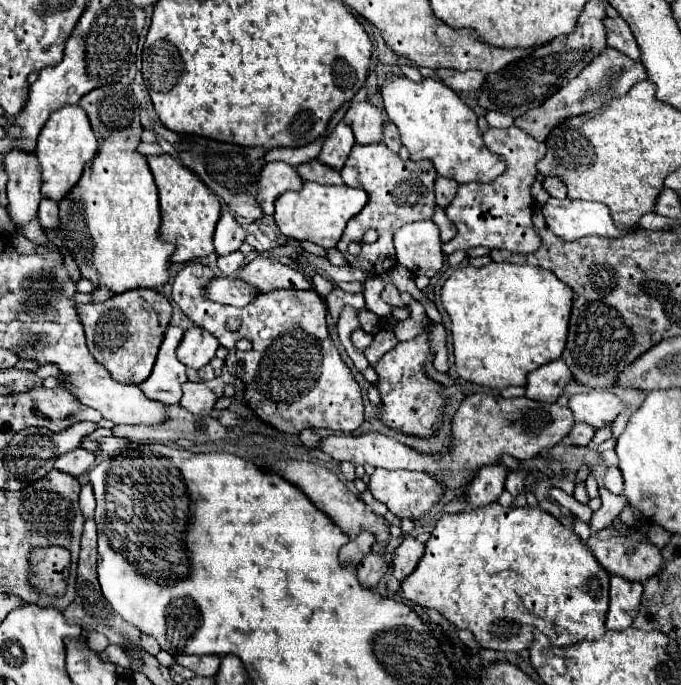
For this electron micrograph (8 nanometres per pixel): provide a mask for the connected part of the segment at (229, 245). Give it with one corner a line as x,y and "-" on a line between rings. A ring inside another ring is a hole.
224,212
218,220
216,232
214,232
214,246
216,246
216,254
218,256
226,256
230,252
236,252
240,248
240,244
244,242
244,230
240,228
240,224
234,220
234,216
230,212

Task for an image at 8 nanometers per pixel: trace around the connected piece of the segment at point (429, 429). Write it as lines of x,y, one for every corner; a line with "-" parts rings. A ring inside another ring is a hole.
428,328
424,334
408,340
398,342
392,352
386,352
378,364
374,366
378,374
378,392
382,396
382,422
390,428
400,428
408,434
418,434
422,438
428,438
438,424
442,422
442,406
444,396
440,394
440,384
436,384
432,378
424,374
424,360
430,352
428,346
-
436,424
436,428
434,428

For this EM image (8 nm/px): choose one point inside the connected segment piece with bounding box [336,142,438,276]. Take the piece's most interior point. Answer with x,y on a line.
399,191

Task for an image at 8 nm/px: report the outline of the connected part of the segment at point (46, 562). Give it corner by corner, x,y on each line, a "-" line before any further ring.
52,546
32,552
32,566
36,566
36,586
46,594
64,594
66,576
70,568
70,552

